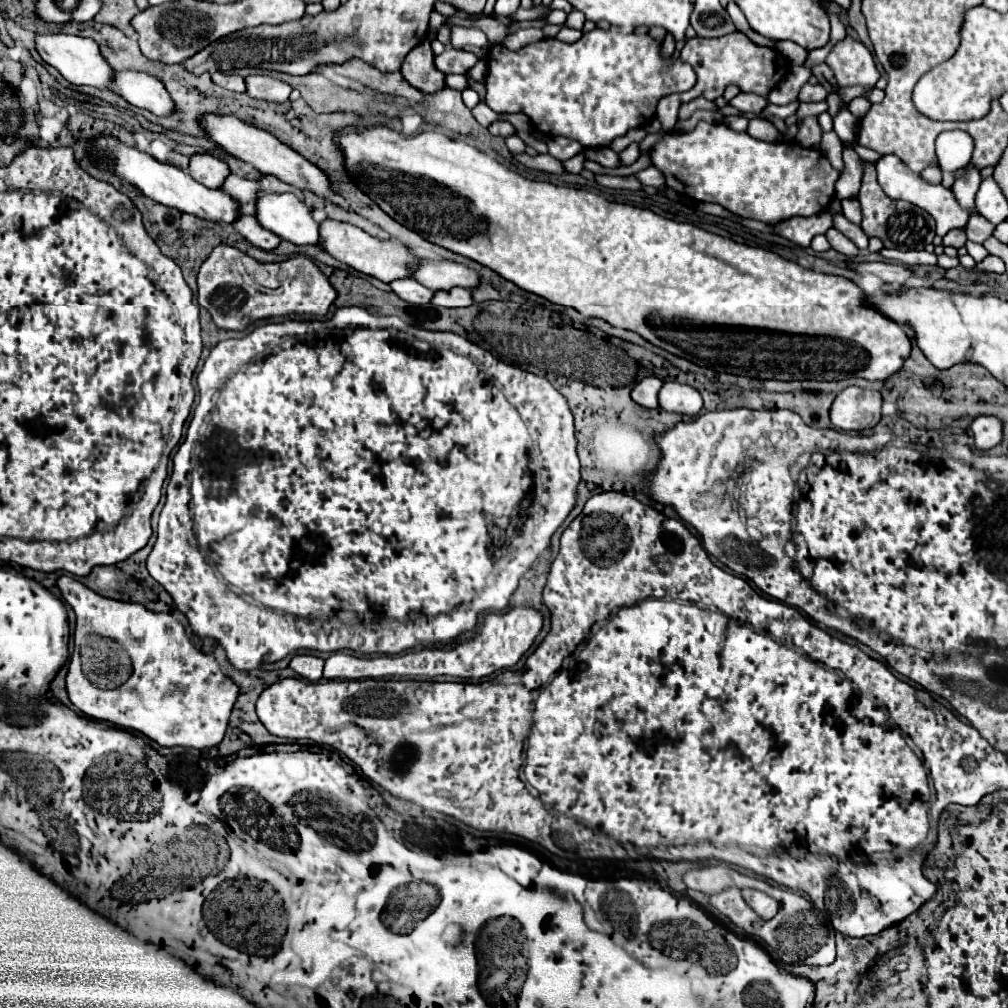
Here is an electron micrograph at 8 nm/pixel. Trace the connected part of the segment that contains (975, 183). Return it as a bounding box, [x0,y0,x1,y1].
[952,165,982,209]

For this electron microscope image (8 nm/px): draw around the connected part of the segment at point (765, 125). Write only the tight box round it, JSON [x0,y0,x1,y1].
[748,119,782,141]

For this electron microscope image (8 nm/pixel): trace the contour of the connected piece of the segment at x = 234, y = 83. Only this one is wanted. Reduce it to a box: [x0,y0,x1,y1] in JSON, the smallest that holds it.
[212,73,246,93]

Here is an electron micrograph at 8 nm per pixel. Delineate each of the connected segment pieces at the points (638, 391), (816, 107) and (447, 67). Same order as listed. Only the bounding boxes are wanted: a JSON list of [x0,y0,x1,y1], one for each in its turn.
[[632,377,662,409],[798,101,828,119],[434,49,478,75]]

